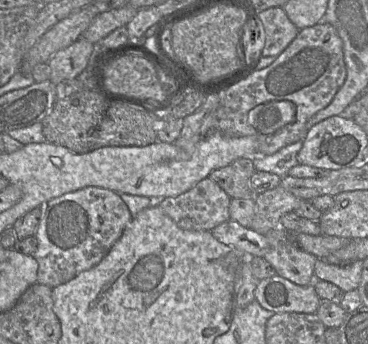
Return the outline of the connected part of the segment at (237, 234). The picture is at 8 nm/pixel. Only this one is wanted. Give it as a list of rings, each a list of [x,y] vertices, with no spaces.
[[[229,219],[210,231],[221,243],[234,247],[247,257],[263,257],[268,251],[268,241],[251,228],[245,228],[238,222]]]

